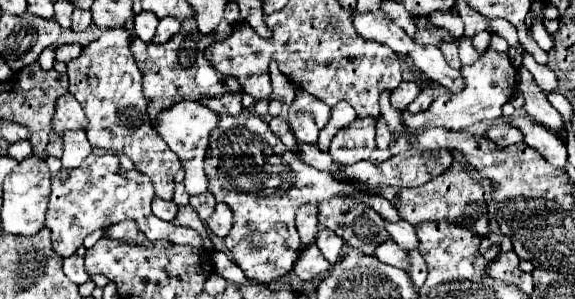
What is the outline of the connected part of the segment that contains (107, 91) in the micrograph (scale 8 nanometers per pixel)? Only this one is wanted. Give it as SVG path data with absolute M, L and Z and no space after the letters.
M105 30L95 42L87 44L81 50L81 56L67 64L69 92L89 118L85 132L91 146L129 156L135 162L135 168L151 178L155 196L161 200L171 200L173 176L181 170L181 160L151 128L147 102L141 92L141 72L137 70L129 42L131 34L127 30Z

